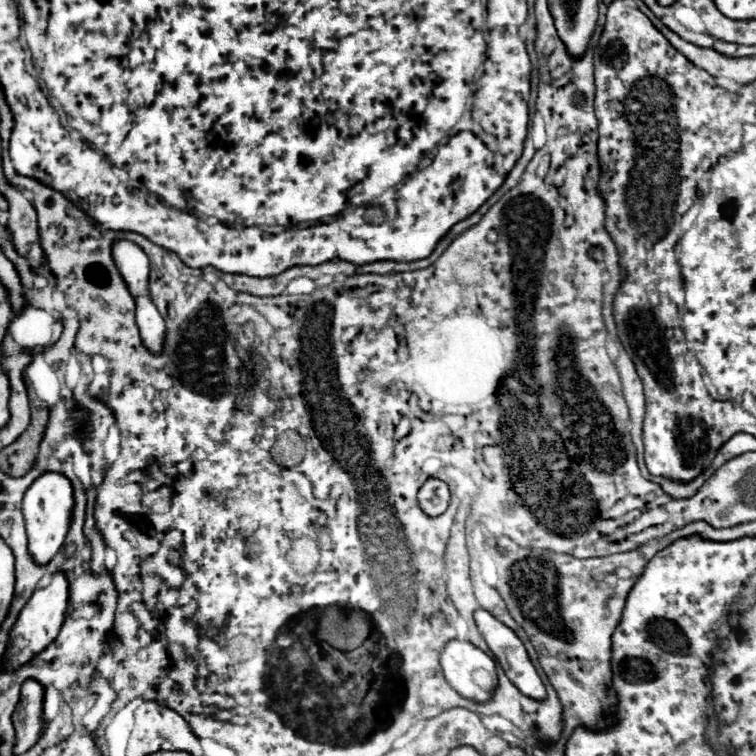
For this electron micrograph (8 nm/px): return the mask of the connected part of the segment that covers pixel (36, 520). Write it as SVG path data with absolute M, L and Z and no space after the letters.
M43 473L43 477L37 477L33 485L27 489L23 497L23 517L29 539L29 553L35 559L35 563L49 563L51 557L61 549L67 529L71 527L73 505L73 485L63 473Z

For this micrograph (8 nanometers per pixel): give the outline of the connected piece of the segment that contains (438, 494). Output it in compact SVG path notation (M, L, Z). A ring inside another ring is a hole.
M427 479L425 485L419 489L419 507L429 517L441 515L449 505L449 489L439 479Z

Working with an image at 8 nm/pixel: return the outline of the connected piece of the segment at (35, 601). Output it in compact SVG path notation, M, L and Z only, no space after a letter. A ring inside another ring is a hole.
M57 571L57 573L53 573L51 585L47 585L45 589L37 589L31 595L31 599L27 601L27 605L21 609L19 619L17 619L17 623L13 627L13 633L11 633L7 653L5 653L5 665L3 665L5 671L17 669L19 665L33 659L33 655L37 655L49 643L55 641L55 637L59 635L59 629L61 629L61 625L65 621L67 605L69 605L69 581L67 581L63 571Z

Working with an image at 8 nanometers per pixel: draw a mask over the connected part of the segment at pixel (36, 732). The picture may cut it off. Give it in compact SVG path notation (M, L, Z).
M27 679L21 689L21 709L15 709L13 713L13 725L17 731L15 753L25 753L41 739L45 729L43 699L45 687L35 679Z

